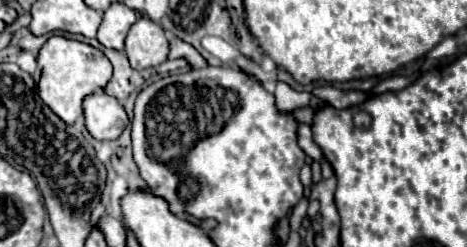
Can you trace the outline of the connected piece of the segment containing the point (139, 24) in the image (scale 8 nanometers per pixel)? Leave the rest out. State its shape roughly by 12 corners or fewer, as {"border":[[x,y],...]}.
{"border":[[139,17],[125,39],[133,69],[163,63],[169,41],[159,23]]}

